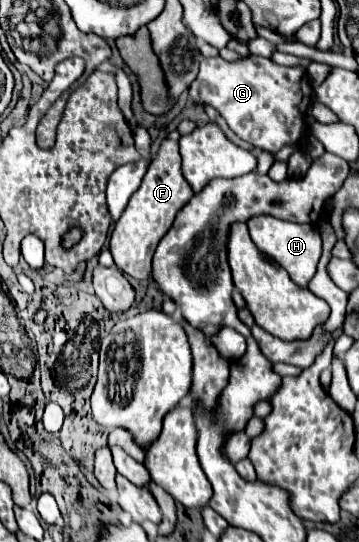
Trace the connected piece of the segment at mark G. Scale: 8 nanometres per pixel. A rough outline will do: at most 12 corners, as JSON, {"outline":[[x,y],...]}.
{"outline":[[208,57],[190,97],[258,149],[302,147],[304,67]]}

